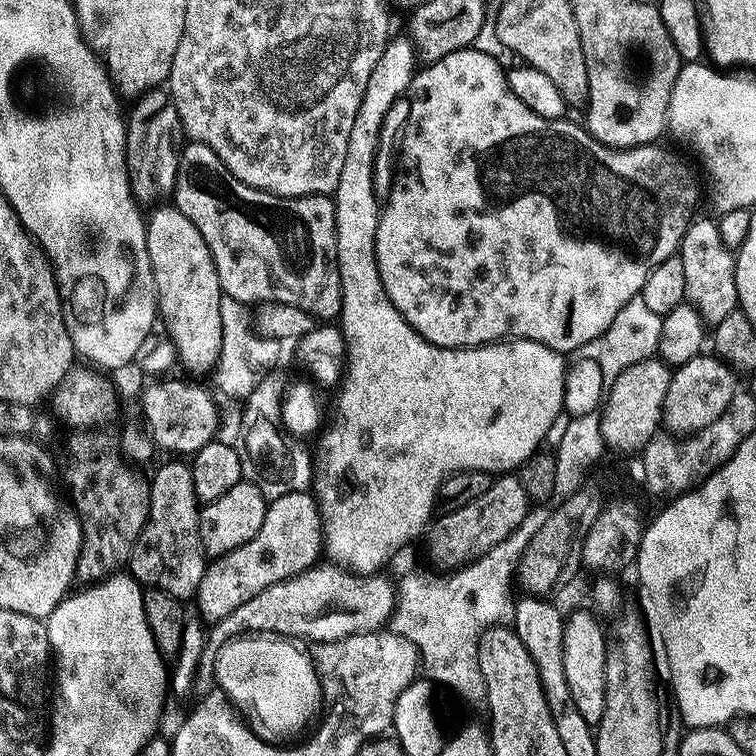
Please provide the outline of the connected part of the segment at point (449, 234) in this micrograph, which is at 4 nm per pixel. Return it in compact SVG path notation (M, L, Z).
M475 46L463 48L454 54L446 54L440 60L425 63L417 71L415 79L412 80L411 96L412 109L408 112L408 125L405 126L404 137L400 140L400 173L397 174L396 181L392 184L392 193L388 196L388 204L386 200L383 205L378 230L376 231L376 261L378 262L378 274L382 278L382 286L390 298L390 302L394 302L394 306L404 315L408 325L434 346L439 348L478 348L481 344L494 344L505 338L515 338L518 340L533 340L561 354L569 354L568 352L574 351L575 348L576 351L583 349L585 344L589 344L591 340L602 335L606 330L606 326L610 326L610 322L614 322L614 314L618 314L618 310L622 310L622 306L626 306L626 302L630 302L634 297L640 295L650 270L654 270L654 266L658 266L658 262L677 255L682 238L686 234L688 225L692 223L697 215L696 207L700 204L700 180L696 177L697 169L695 167L692 169L678 153L671 152L668 148L659 148L661 145L656 142L640 144L637 148L613 150L597 144L592 139L591 134L588 133L587 127L580 125L579 128L578 125L571 124L568 118L547 120L538 114L534 114L534 110L530 110L530 106L526 106L526 102L522 102L510 90L508 78L501 61L482 54Z

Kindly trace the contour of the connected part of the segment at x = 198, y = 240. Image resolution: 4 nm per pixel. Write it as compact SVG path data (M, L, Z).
M164 202L159 206L153 207L147 213L146 250L150 254L150 266L152 267L154 282L156 283L156 307L158 309L158 316L162 321L162 328L164 324L165 330L168 331L167 339L175 346L179 357L182 360L185 359L188 363L208 365L215 363L222 344L222 314L220 313L220 297L222 293L220 291L220 283L218 282L218 270L214 266L214 258L210 254L210 246L206 246L206 238L202 238L202 234L198 234L198 226L194 226L194 222L190 222L190 218L186 218L186 214L182 214L182 210L178 210L171 203Z

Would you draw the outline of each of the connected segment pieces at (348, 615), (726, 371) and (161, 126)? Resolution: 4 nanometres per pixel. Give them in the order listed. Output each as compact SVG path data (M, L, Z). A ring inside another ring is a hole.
M320 562L308 568L302 574L298 574L289 580L278 582L267 590L262 590L250 602L238 606L226 618L215 621L208 630L204 650L200 654L198 665L198 676L202 681L213 679L213 668L216 664L217 653L229 640L243 637L245 634L275 634L277 637L305 636L308 642L323 642L326 640L344 640L347 636L358 636L363 632L377 632L391 621L396 606L397 589L384 574L373 574L371 576L359 576L346 568L339 567L331 562Z
M701 354L690 358L690 362L679 365L673 371L670 390L666 392L663 423L671 433L691 434L710 426L730 406L738 391L737 373L723 360L712 354Z
M167 87L149 88L147 92L139 93L137 100L140 101L133 108L130 108L126 116L128 121L128 162L132 178L132 190L137 201L141 205L152 206L163 198L173 195L182 145L185 143L186 137L184 128L180 125L180 115L176 109L176 103L172 101L172 93L168 91Z

